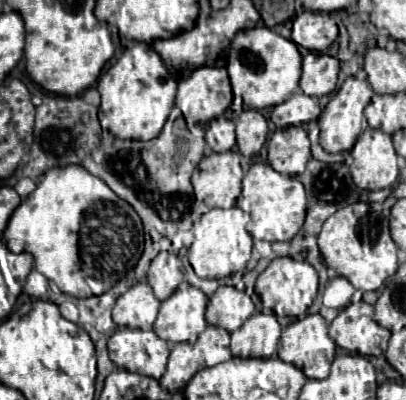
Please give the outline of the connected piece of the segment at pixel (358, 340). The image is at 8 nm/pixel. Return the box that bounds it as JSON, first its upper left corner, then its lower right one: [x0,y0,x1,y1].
[330,301,390,355]

